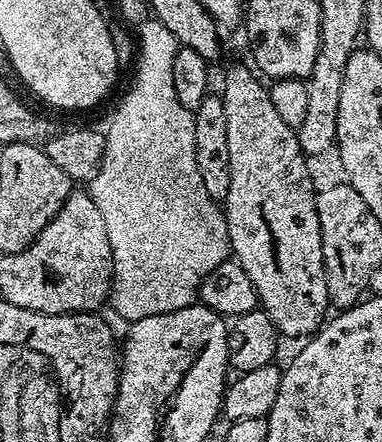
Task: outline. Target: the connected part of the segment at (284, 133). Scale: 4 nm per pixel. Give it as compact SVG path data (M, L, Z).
M250 65L247 66L229 67L227 75L223 78L223 90L221 89L221 97L225 104L225 124L229 132L229 192L225 203L229 250L234 261L239 262L241 268L245 268L249 280L253 280L253 288L259 297L259 306L271 317L280 335L287 337L288 334L291 338L303 340L314 334L323 325L328 317L327 310L329 311L327 285L325 284L325 264L323 263L323 249L321 248L321 224L317 220L317 204L315 203L317 185L315 186L314 180L311 179L311 170L307 167L309 158L308 155L303 153L301 144L298 143L296 127L285 124L285 120L281 120L280 114L273 108L270 89L260 81L256 71Z

